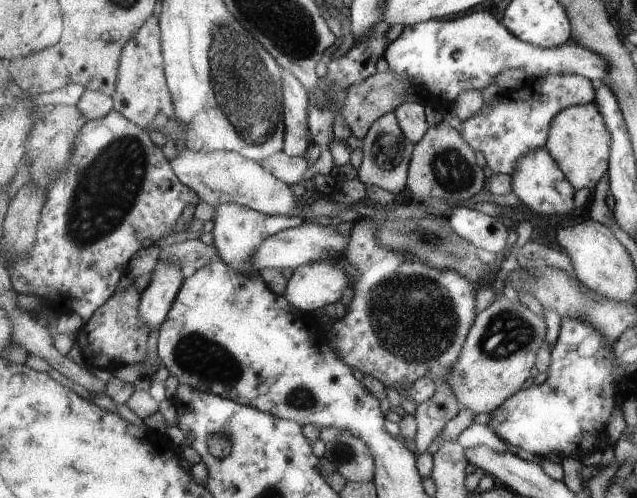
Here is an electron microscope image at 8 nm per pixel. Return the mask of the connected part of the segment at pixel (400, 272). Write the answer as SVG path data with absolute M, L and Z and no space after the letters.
M360 219L350 232L349 243L347 246L347 264L349 264L349 274L353 278L352 286L352 301L346 309L346 313L341 320L334 319L334 324L331 328L325 328L326 333L329 333L329 338L335 336L335 354L345 360L351 368L365 373L378 379L384 386L389 386L393 389L402 388L405 392L419 380L419 378L431 378L431 380L447 380L447 376L451 374L451 366L461 358L461 352L463 352L463 346L465 346L465 340L469 332L472 330L473 324L477 319L477 289L463 274L459 274L457 270L451 270L451 268L437 268L437 266L431 266L427 262L421 262L419 258L415 256L409 256L405 252L395 252L395 250L387 250L385 246L381 246L381 242L377 240L377 222L369 222L367 219Z

